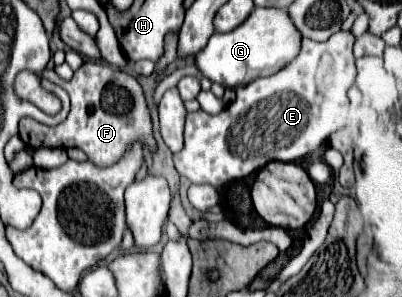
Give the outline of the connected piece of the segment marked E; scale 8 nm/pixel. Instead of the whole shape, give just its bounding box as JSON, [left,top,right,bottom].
[174,31,356,187]

